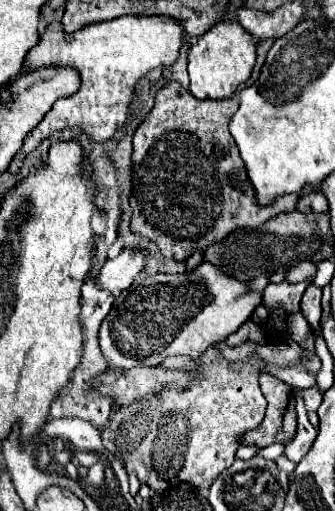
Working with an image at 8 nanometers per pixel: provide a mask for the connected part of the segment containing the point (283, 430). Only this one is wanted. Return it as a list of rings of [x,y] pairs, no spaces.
[[[262,373],[260,377],[260,387],[262,393],[268,401],[268,409],[266,409],[266,417],[260,423],[258,429],[248,431],[244,435],[244,445],[258,445],[258,447],[268,447],[272,443],[278,441],[288,441],[292,439],[294,431],[296,431],[296,397],[294,397],[294,389],[286,383],[282,383],[280,379]]]

